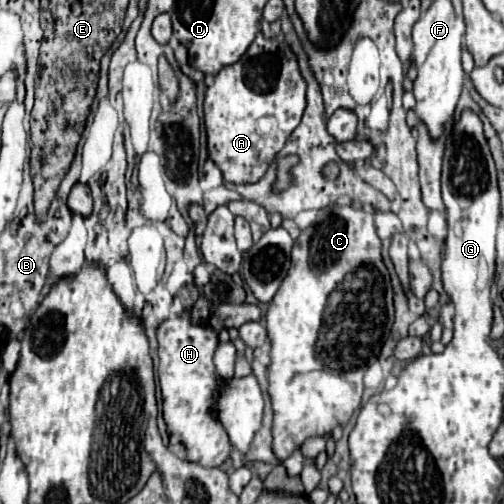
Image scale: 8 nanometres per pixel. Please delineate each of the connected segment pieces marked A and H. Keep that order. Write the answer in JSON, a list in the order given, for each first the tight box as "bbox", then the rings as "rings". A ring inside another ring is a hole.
[{"bbox":[204,35,306,183],"rings":[[[256,35],[248,51],[240,61],[222,67],[214,77],[214,83],[206,89],[204,97],[204,125],[208,133],[208,151],[214,163],[222,169],[222,175],[230,183],[254,183],[258,181],[268,165],[274,161],[276,153],[284,147],[290,133],[300,125],[306,109],[306,79],[300,73],[298,59],[286,41],[276,37]]]},{"bbox":[156,307,234,467],"rings":[[[190,307],[178,317],[166,319],[156,329],[158,337],[158,381],[162,389],[162,411],[168,425],[170,443],[184,445],[184,459],[202,467],[220,467],[234,445],[216,415],[216,401],[222,391],[222,379],[216,373],[214,353],[218,347],[218,335],[208,323],[194,323]]]}]

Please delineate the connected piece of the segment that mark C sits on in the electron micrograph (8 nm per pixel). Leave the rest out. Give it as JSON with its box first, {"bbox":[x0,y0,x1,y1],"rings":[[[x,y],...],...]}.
{"bbox":[266,205,394,459],"rings":[[[344,205],[344,207],[334,207],[332,211],[318,211],[318,219],[316,223],[312,223],[308,229],[304,229],[300,233],[300,237],[294,243],[292,249],[292,265],[288,275],[284,277],[278,293],[274,295],[274,299],[270,301],[268,313],[266,313],[266,329],[268,329],[268,339],[272,343],[272,351],[270,351],[270,367],[268,367],[268,381],[270,381],[270,397],[272,397],[272,407],[274,407],[274,425],[272,425],[272,433],[274,433],[274,453],[280,459],[286,459],[294,449],[298,449],[308,437],[326,437],[332,433],[332,429],[336,425],[346,425],[348,419],[352,417],[352,413],[360,407],[360,399],[362,399],[362,377],[372,361],[374,355],[380,355],[380,349],[384,345],[384,341],[390,335],[392,323],[394,323],[394,305],[392,305],[392,285],[390,285],[390,275],[388,269],[382,261],[382,241],[376,233],[376,225],[374,225],[374,213],[372,211],[362,211],[356,209],[354,205]]]}

